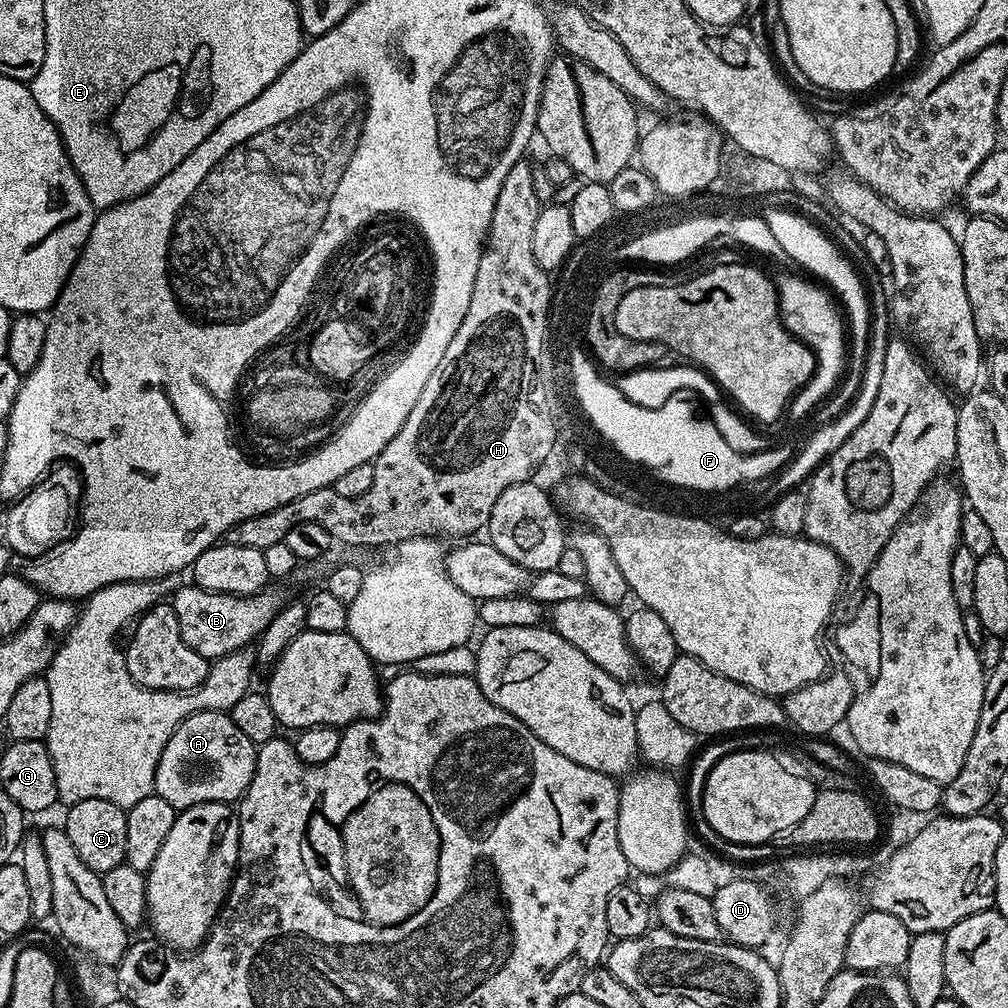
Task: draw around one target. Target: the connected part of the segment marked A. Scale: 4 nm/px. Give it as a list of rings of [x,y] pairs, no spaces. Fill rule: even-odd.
[[[196,712],[190,718],[183,720],[178,730],[174,730],[170,742],[166,742],[166,750],[162,750],[162,758],[158,758],[155,795],[166,798],[166,802],[170,802],[170,806],[174,806],[177,810],[206,802],[232,804],[239,801],[254,778],[256,749],[257,745],[238,730],[229,713]]]

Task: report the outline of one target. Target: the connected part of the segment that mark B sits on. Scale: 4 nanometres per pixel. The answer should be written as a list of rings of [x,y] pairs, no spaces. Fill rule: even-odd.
[[[185,583],[170,597],[172,608],[178,614],[178,630],[182,630],[182,642],[209,662],[230,654],[239,648],[247,648],[259,640],[260,635],[270,626],[270,622],[286,603],[286,597],[276,586],[269,586],[253,596],[218,594],[202,590],[196,584]]]

